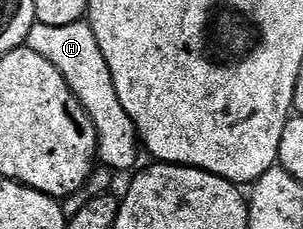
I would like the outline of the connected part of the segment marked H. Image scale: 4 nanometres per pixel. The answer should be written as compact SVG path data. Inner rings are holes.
M82 20L75 24L56 27L36 22L28 34L26 47L39 52L59 69L60 74L67 80L68 87L91 116L96 128L100 163L113 170L131 169L137 160L137 150L139 151L137 130L134 128L134 122L127 116L126 109L119 103L110 69L107 68L107 62L99 51L98 40L95 39L89 24Z

